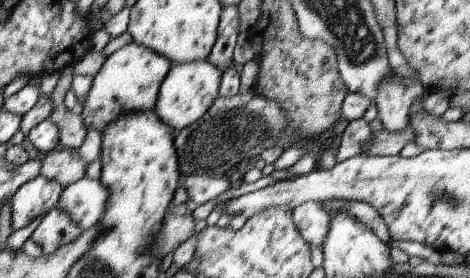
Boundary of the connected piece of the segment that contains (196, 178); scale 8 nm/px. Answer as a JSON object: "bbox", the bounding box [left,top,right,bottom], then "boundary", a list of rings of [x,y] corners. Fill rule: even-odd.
{"bbox":[181,175,233,209],"boundary":[[[187,175],[183,177],[181,187],[187,191],[191,209],[195,209],[209,199],[219,197],[223,191],[233,187],[233,183],[227,177],[215,179],[215,177],[205,177],[205,175]]]}

